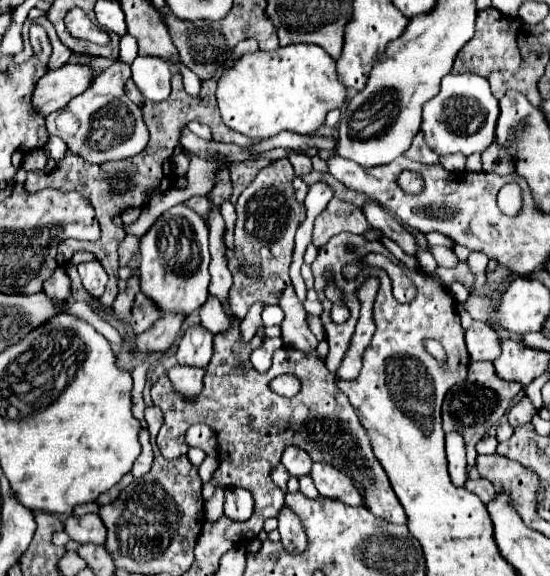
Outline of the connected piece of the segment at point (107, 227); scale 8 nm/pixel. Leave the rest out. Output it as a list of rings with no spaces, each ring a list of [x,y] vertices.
[[[218,66],[211,80],[203,80],[201,82],[201,92],[197,96],[189,96],[183,88],[181,82],[181,74],[173,76],[173,90],[171,96],[165,102],[149,102],[141,96],[141,92],[137,90],[133,80],[125,82],[125,94],[143,110],[143,118],[145,124],[151,130],[151,140],[147,144],[147,148],[133,156],[133,158],[125,158],[125,160],[113,160],[113,162],[103,162],[103,164],[91,164],[87,160],[83,160],[79,154],[71,152],[67,148],[65,156],[61,160],[49,160],[49,164],[43,170],[31,170],[27,172],[27,180],[25,180],[25,190],[29,192],[37,192],[37,190],[45,190],[45,188],[59,188],[59,190],[81,190],[81,194],[85,194],[91,202],[93,208],[97,210],[97,218],[101,224],[101,240],[97,242],[61,242],[59,252],[57,252],[57,262],[61,266],[65,266],[69,262],[69,258],[73,256],[73,252],[77,250],[87,250],[91,254],[95,254],[95,258],[103,264],[105,272],[109,274],[109,282],[105,288],[105,294],[99,298],[99,302],[103,306],[111,306],[119,294],[117,290],[117,270],[119,270],[119,254],[117,254],[117,246],[121,244],[121,240],[125,238],[125,230],[123,226],[113,224],[115,216],[121,216],[127,208],[145,208],[149,202],[149,196],[157,190],[157,192],[165,192],[173,186],[173,170],[171,168],[171,154],[175,150],[175,146],[179,144],[179,134],[181,128],[185,128],[189,122],[197,120],[203,122],[211,128],[213,138],[217,142],[229,142],[229,144],[237,144],[237,146],[253,146],[255,142],[251,138],[245,138],[243,134],[237,134],[235,130],[229,130],[219,116],[217,110],[217,100],[215,100],[215,86],[217,86],[217,78],[220,78],[223,67]]]

